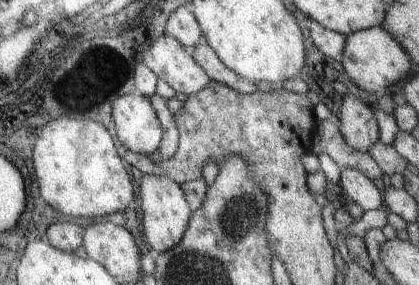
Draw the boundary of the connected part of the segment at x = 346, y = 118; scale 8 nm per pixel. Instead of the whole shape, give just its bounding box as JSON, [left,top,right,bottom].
[337,94,378,152]

